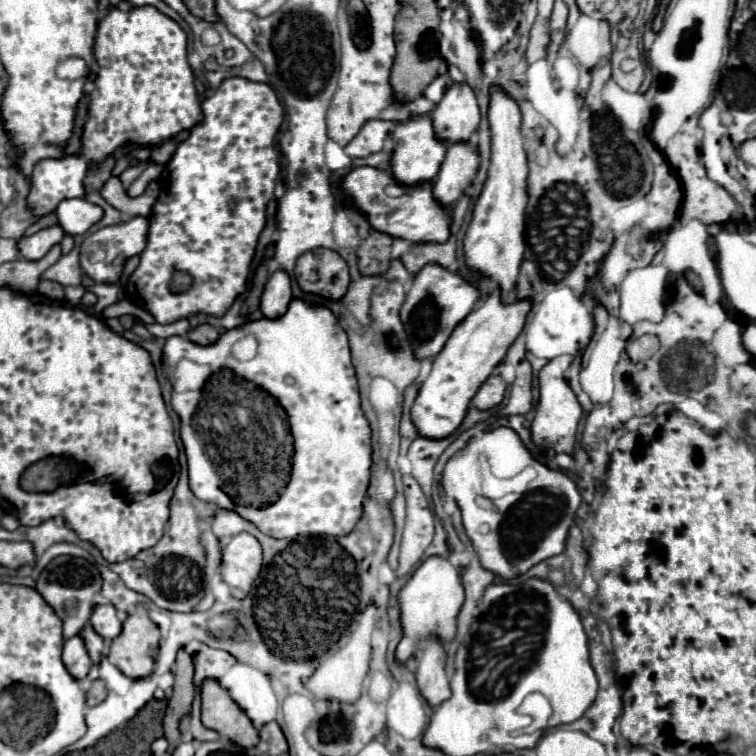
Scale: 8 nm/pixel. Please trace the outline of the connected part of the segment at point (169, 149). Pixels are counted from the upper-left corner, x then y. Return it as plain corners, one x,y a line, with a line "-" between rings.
167,140
165,144
155,146
155,148
151,150
151,162
167,164
167,162
171,160
171,154
175,152
175,146
177,146
177,142
175,142
175,140

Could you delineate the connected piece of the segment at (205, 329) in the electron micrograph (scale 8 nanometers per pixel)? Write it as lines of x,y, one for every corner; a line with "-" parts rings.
201,324
201,326
197,326
197,328
191,328
189,332
187,332
187,338
191,340
191,342
197,342
197,344
211,344
211,342
215,342
217,340
217,336
219,336
219,332
211,326
211,324

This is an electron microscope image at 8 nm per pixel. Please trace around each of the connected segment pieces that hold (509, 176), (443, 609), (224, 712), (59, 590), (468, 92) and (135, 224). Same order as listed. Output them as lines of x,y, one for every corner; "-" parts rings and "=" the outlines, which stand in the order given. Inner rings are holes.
501,88
489,90
489,128
491,128
491,166
485,188
473,208
473,220
465,236
465,256
471,270
479,270
501,286
503,302
515,300
515,284
525,252
525,206
527,206
527,158
521,140
521,112
517,102
=
429,556
409,578
409,582
403,586
399,594
399,606
401,606
401,625
403,637
400,640
395,657
399,662
407,662
419,648
419,638
425,638
427,634
443,634
443,640
455,638
457,632
457,614
463,604
463,586
461,586
461,568
453,566
443,556
=
205,680
201,700
203,700
201,720
207,728
219,732
223,738
243,748
259,744
259,734
253,728
251,720
235,704
229,692
219,686
219,682
=
57,556
53,558
45,570
39,574
35,588
37,592
47,600
47,604
53,606
57,616
63,620
63,638
71,638
87,626
93,606
95,606
95,596
101,592
101,572
97,570
95,562
89,562
85,558
73,558
73,556
=
453,82
447,86
445,96
431,112
431,118
441,140
469,140
479,126
479,106
473,88
465,82
=
137,216
137,218
131,218
127,222
121,222
121,224
113,224
113,226
105,226
105,228
99,228
97,232
89,234
83,242
81,242
81,250
79,250
79,260
81,260
81,268
95,280
95,282
117,282
119,276
121,276
121,270
123,270
123,264
127,258
131,256
137,256
145,250
145,244
147,244
147,230
149,230
149,220
143,218
143,216
-
101,250
103,256
101,258
95,258
95,252

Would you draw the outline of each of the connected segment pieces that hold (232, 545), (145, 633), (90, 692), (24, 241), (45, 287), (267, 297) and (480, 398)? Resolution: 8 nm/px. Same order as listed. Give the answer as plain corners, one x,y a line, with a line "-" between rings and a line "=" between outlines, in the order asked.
247,532
231,538
223,548
223,580
229,584
235,598
245,598
259,576
263,554
259,540
=
137,606
133,614
123,622
123,632
111,642
111,652
109,652
109,662
115,664
125,676
129,678
145,678
151,674
155,660
149,656
149,650
159,642
159,628
149,620
147,610
143,606
=
95,680
89,684
87,688
87,704
89,706
97,706
99,702
103,702
103,698
107,698
107,686
103,680
=
51,226
51,228
39,230
33,236
21,236
17,240
19,256
25,260
39,260
49,252
51,246
59,244
63,236
65,236
65,232
61,226
=
41,280
39,282
39,294
51,298
51,300
63,300
63,286
57,282
49,282
49,280
=
275,270
271,278
265,284
263,296
261,296
261,312
267,318
279,318
287,312
287,306
293,298
291,292
291,278
285,270
=
493,374
493,376
489,376
489,378
483,382
483,386
477,390
477,394
475,394
475,398
471,398
471,402
473,402
473,406
479,408
479,410
493,408
493,406
497,406
497,404
503,400
505,388
507,388
505,380
503,380
501,376
495,376
495,374

